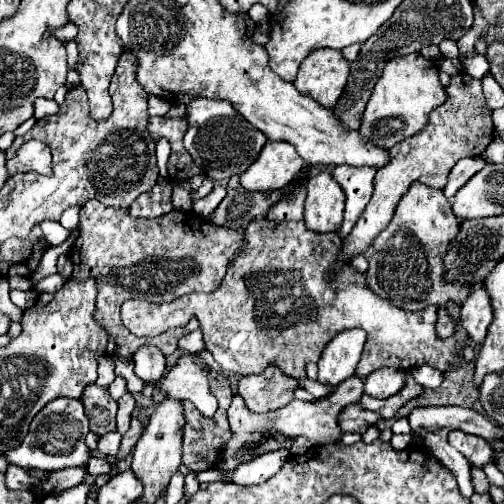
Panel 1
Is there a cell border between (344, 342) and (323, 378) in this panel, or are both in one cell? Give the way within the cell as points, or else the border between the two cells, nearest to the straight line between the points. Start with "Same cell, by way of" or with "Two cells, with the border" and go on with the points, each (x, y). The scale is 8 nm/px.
Same cell, by way of (327, 355)

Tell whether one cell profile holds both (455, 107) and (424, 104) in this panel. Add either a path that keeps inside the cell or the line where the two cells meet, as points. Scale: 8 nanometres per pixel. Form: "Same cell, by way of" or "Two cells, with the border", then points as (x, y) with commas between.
Two cells, with the border (388, 149), (393, 148), (402, 140), (408, 139), (424, 129), (424, 126), (428, 123), (430, 112), (448, 101), (448, 93), (445, 87)

